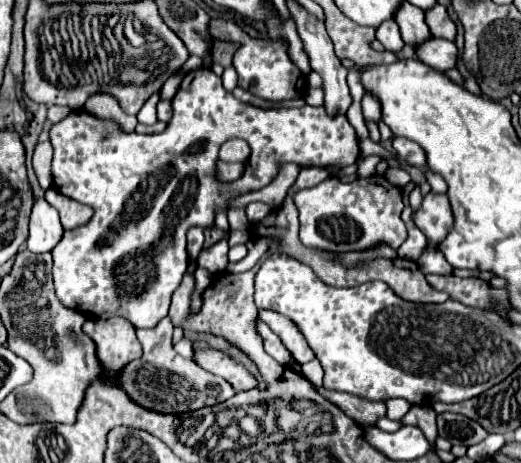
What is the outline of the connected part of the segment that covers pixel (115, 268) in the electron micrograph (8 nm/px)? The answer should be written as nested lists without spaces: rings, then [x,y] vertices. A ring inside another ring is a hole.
[[[198,68],[184,76],[180,90],[172,98],[172,118],[160,134],[124,134],[116,124],[94,118],[90,114],[70,114],[50,128],[54,146],[52,176],[54,188],[82,204],[94,208],[94,216],[84,226],[66,230],[52,250],[54,256],[54,288],[58,300],[90,318],[108,320],[122,316],[134,328],[152,328],[168,316],[174,290],[188,268],[186,232],[192,226],[212,228],[216,212],[228,212],[230,202],[246,192],[268,186],[280,172],[282,164],[294,162],[302,168],[342,168],[352,166],[360,154],[358,138],[346,116],[330,118],[322,106],[272,108],[262,110],[236,100],[224,90],[222,78],[210,68]],[[230,138],[247,141],[252,154],[244,164],[244,178],[232,184],[216,180],[216,162],[220,146]]]

